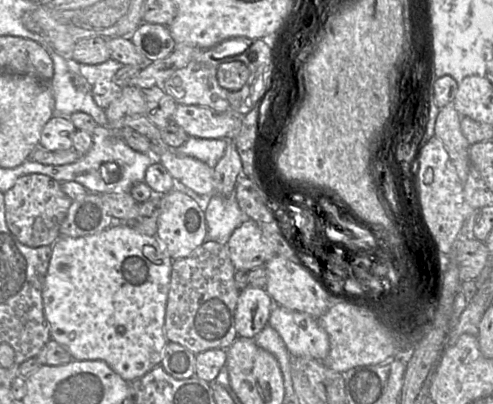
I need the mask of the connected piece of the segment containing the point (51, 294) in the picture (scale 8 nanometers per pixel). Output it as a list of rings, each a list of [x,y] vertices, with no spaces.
[[[114,223],[93,235],[72,238],[59,236],[52,245],[43,282],[42,302],[50,338],[63,346],[72,360],[104,361],[127,382],[160,366],[168,342],[164,333],[166,304],[173,260],[156,237],[141,234],[124,223]]]

